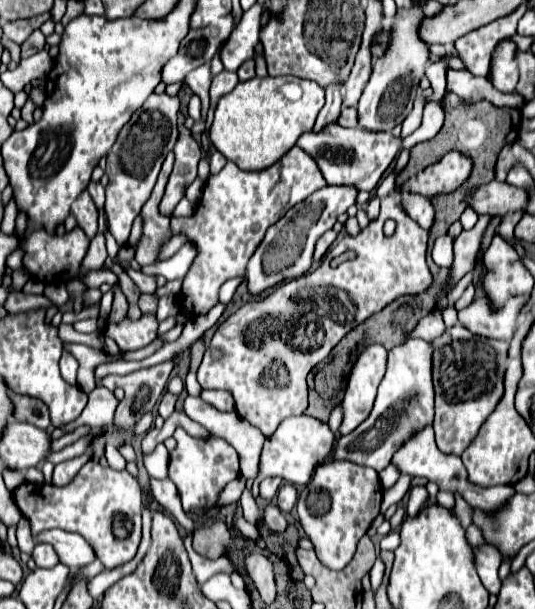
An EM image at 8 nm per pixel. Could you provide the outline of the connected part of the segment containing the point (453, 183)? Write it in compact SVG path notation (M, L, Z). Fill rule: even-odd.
M448 151L438 163L406 179L384 197L378 219L370 221L356 237L346 235L336 243L316 271L286 283L286 289L282 285L262 301L252 301L240 307L216 329L198 367L198 383L204 389L224 389L232 393L238 415L258 427L264 437L270 437L286 417L302 415L308 407L306 375L310 369L320 363L348 331L382 311L388 303L402 295L424 293L434 283L426 265L428 231L410 219L402 207L402 193L418 193L430 199L440 193L452 193L468 181L472 167L474 163L470 155ZM386 219L394 219L398 225L390 237L382 231ZM348 249L354 249L358 257L332 269L330 257ZM294 307L298 307L298 311L294 311ZM298 321L300 349L288 343L290 333L286 331L286 325ZM278 369L284 369L288 377L288 383L282 389L278 389Z

